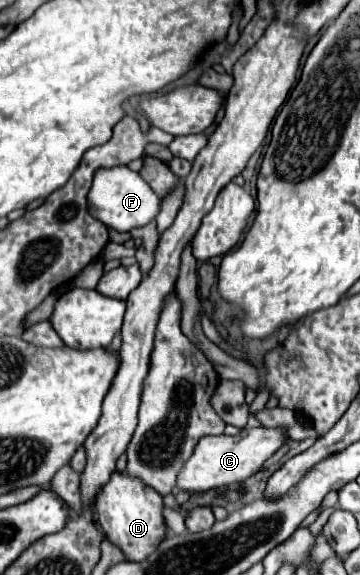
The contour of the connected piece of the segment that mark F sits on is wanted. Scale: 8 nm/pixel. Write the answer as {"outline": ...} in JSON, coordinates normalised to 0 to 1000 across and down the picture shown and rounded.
{"outline":[[[353,289],[269,296],[247,341],[253,341],[253,355],[247,355],[253,376],[264,376],[269,383],[281,383],[286,390],[297,390],[325,403],[358,403],[369,397],[403,393],[425,386],[447,365],[447,344],[431,334],[419,334],[419,323]]]}

